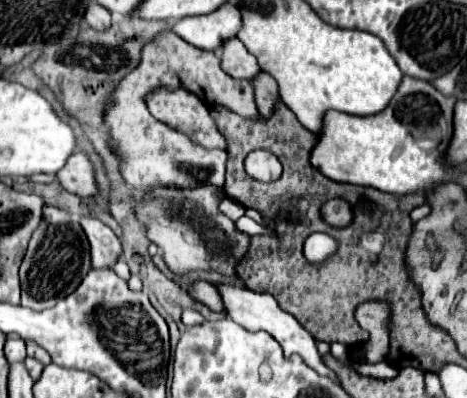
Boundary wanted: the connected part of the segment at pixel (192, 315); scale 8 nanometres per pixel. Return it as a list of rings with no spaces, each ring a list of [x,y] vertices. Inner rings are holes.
[[[185,309],[183,315],[181,315],[181,319],[183,319],[183,323],[185,323],[187,327],[193,327],[193,325],[199,325],[199,323],[205,321],[203,315],[201,315],[199,311],[195,311],[195,309]]]

